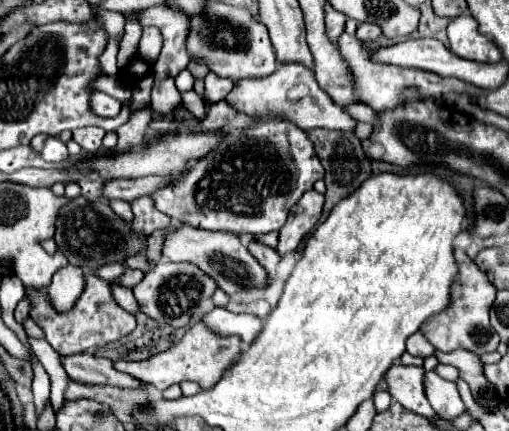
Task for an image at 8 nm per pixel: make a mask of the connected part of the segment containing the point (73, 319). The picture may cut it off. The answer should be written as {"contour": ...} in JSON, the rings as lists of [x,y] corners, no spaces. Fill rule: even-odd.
{"contour":[[[94,274],[86,276],[86,288],[84,294],[80,296],[80,300],[76,302],[76,306],[66,312],[66,314],[58,314],[50,302],[44,290],[36,290],[36,288],[28,288],[30,296],[32,296],[32,310],[30,316],[34,318],[34,322],[44,330],[46,334],[46,342],[62,356],[72,356],[74,352],[88,352],[88,350],[96,350],[106,346],[108,342],[120,340],[124,336],[128,336],[134,328],[136,328],[136,318],[134,314],[126,312],[112,296],[112,290],[108,286],[108,282],[96,278]]]}

